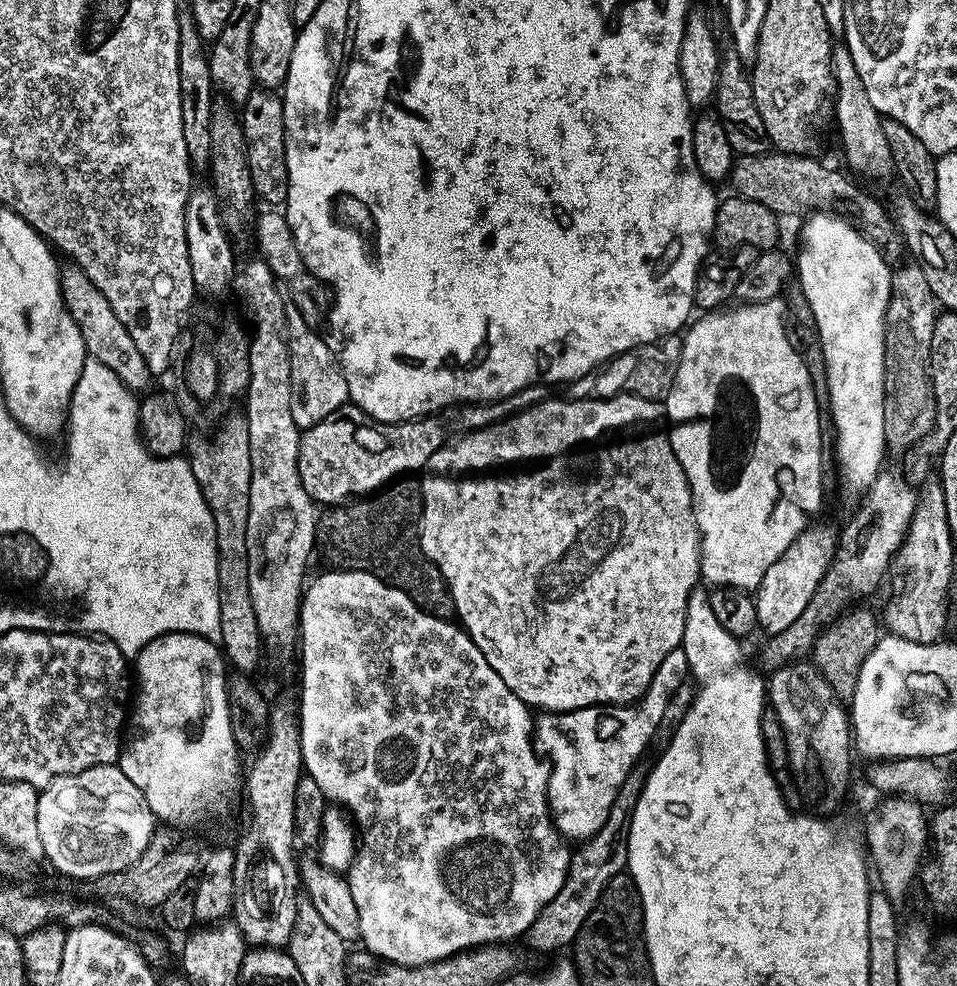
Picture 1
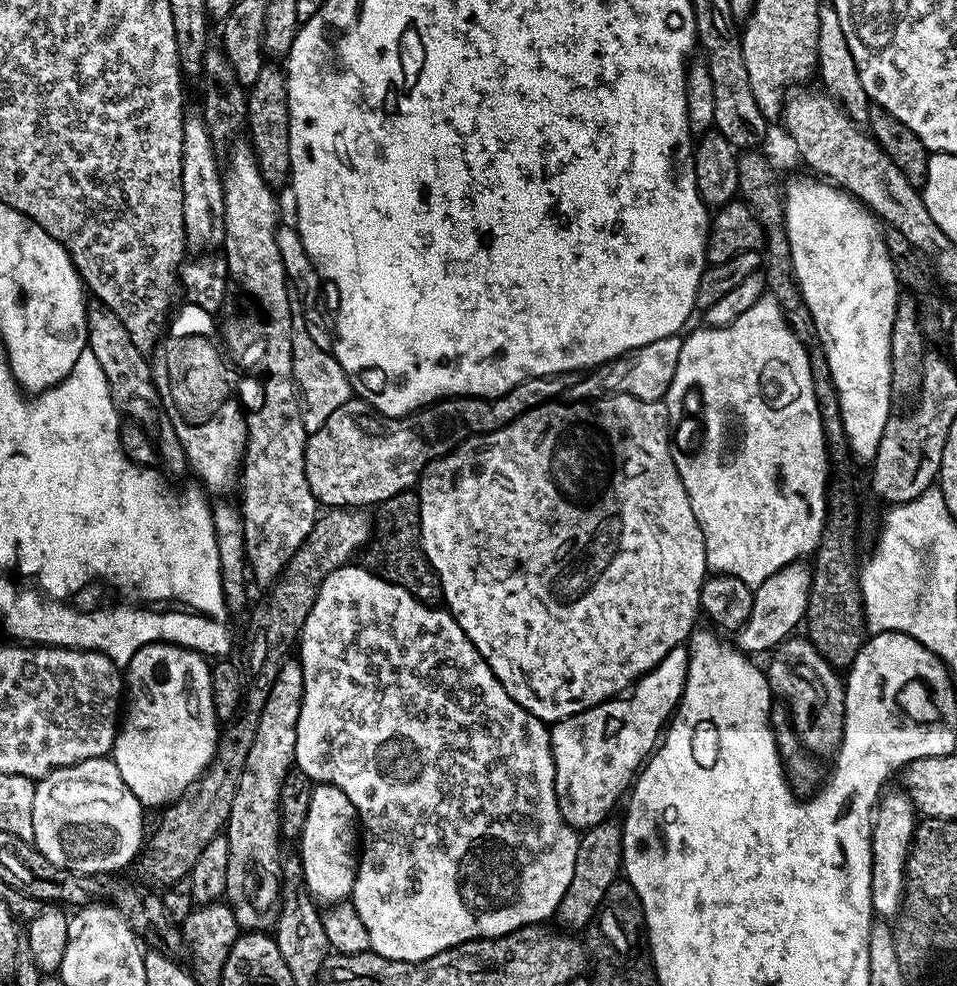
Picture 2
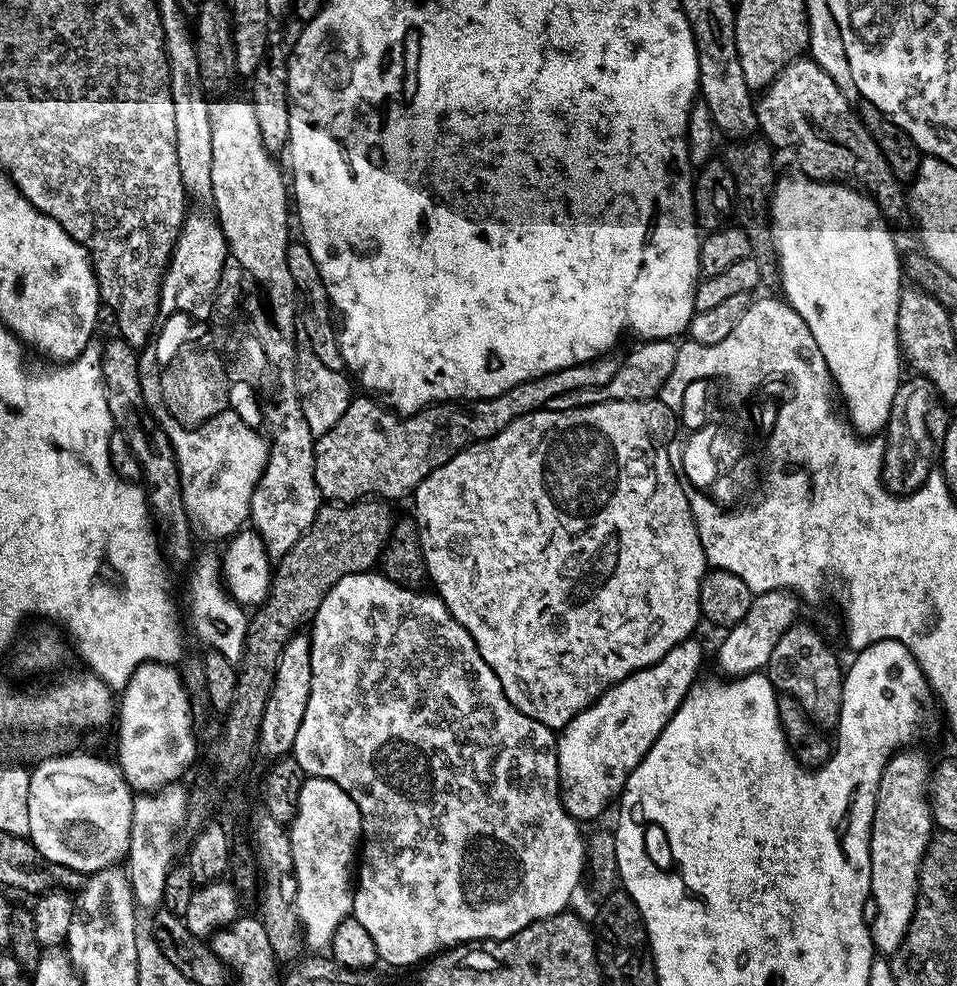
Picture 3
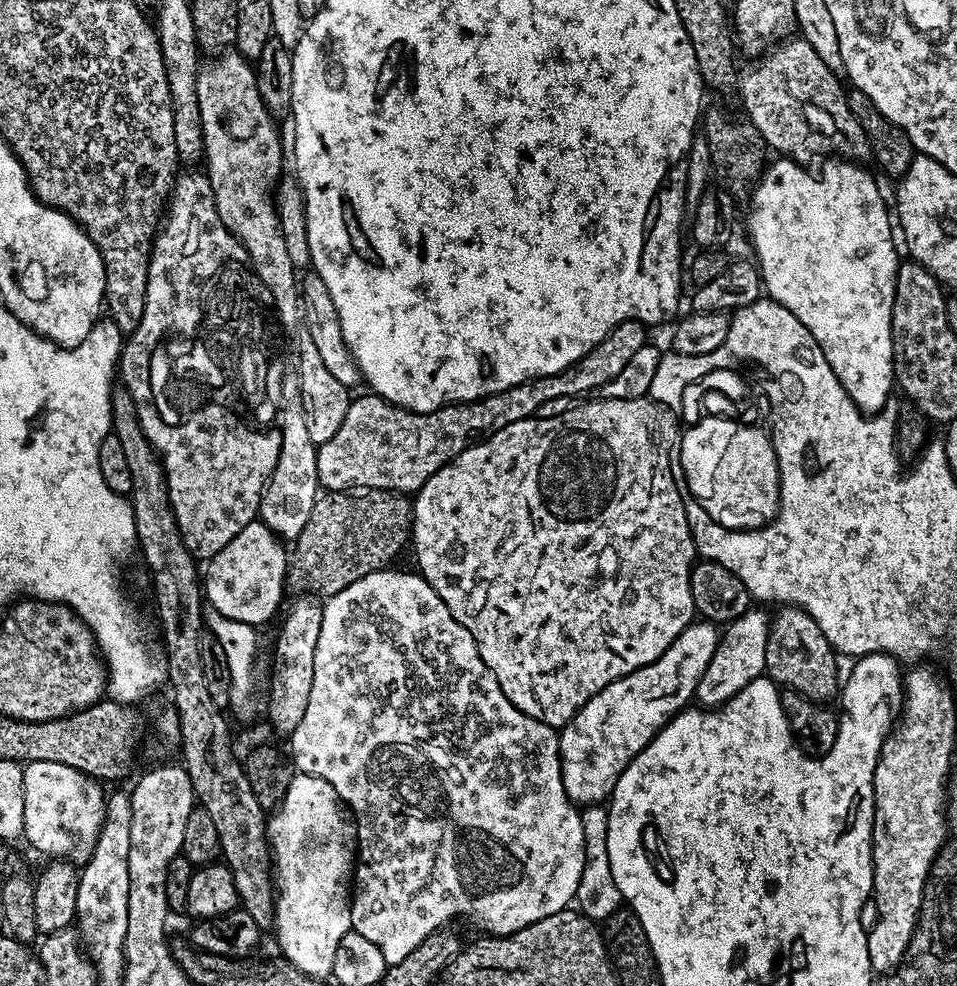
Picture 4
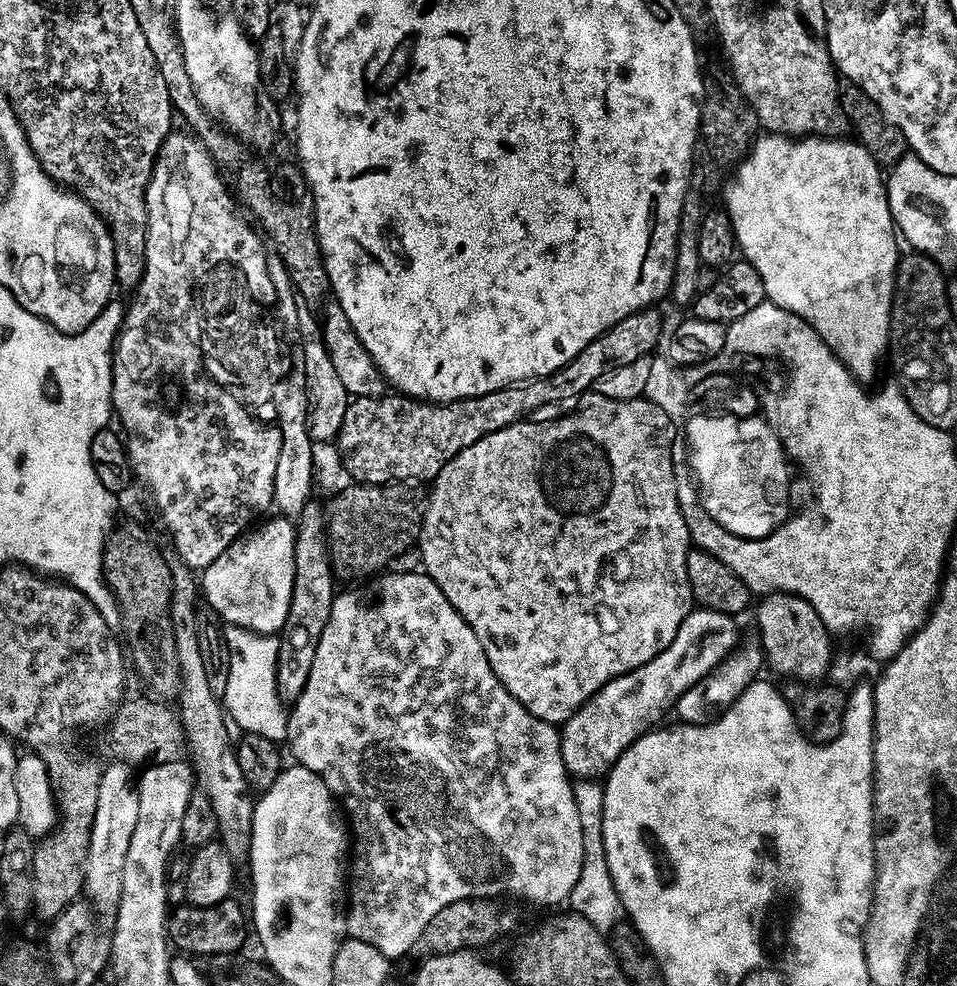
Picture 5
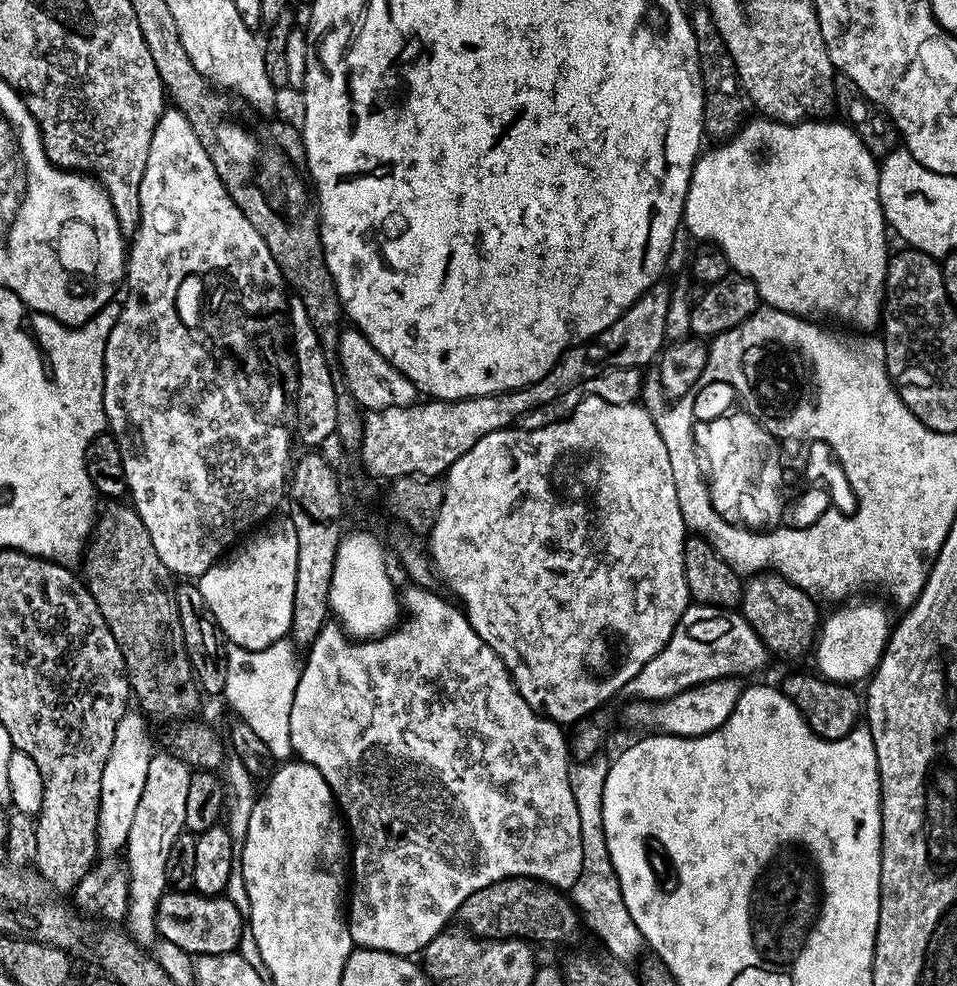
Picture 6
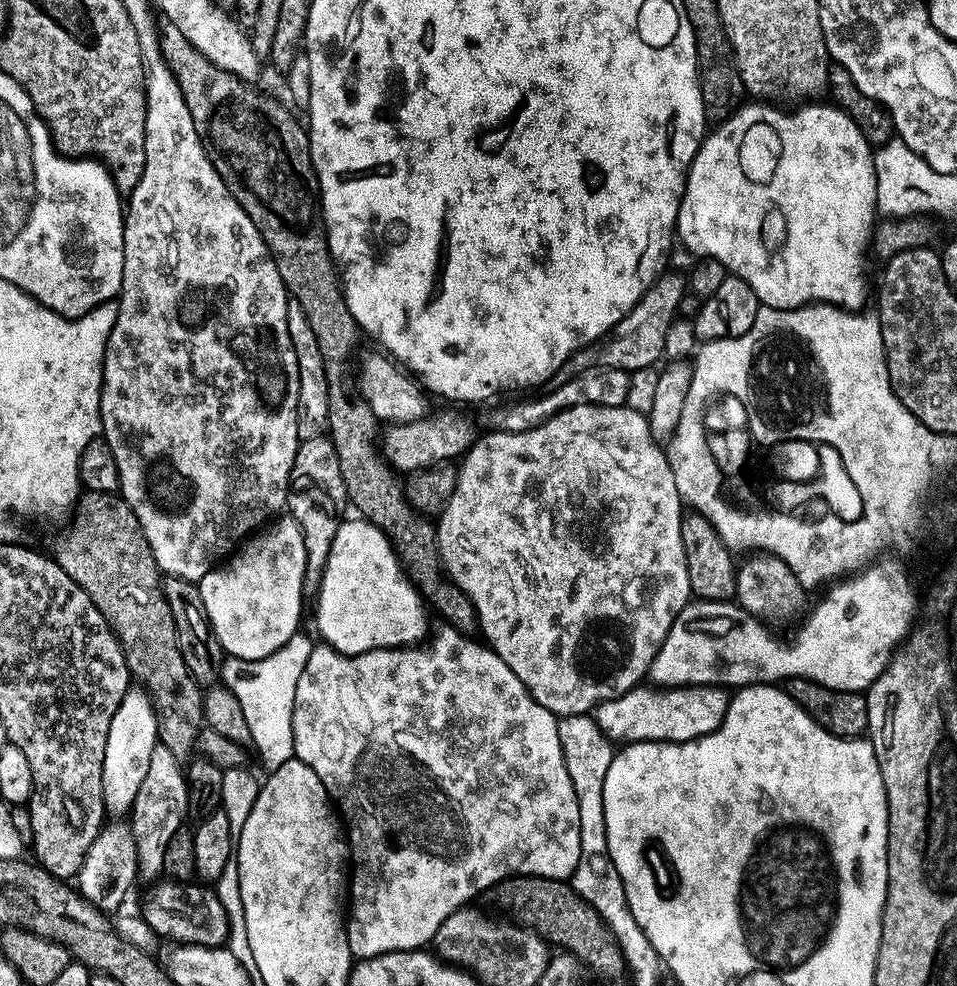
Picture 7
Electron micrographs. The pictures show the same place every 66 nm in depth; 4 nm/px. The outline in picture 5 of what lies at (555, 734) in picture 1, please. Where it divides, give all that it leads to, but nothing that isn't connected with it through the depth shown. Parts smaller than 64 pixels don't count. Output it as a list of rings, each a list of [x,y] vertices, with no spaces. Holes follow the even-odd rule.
[[[697,607],[678,626],[678,634],[674,634],[670,646],[650,662],[599,688],[559,729],[562,762],[569,777],[596,780],[611,772],[616,759],[639,736],[659,725],[679,696],[686,694],[694,682],[710,674],[734,651],[738,643],[736,623],[726,614]]]

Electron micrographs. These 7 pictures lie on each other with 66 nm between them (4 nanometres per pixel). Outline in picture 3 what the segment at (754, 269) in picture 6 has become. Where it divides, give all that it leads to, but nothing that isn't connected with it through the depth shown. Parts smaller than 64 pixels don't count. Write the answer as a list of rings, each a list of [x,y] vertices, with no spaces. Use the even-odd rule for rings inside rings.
[[[803,174],[796,176],[781,175],[777,179],[776,187],[772,190],[770,201],[770,237],[774,249],[775,259],[778,261],[780,272],[779,291],[782,290],[783,299],[806,322],[810,334],[814,334],[814,342],[818,342],[818,350],[822,350],[822,358],[826,358],[828,372],[832,375],[832,383],[835,391],[844,399],[848,407],[847,419],[853,429],[861,437],[869,438],[875,434],[883,433],[888,427],[890,418],[890,406],[894,406],[894,394],[902,382],[900,376],[900,364],[902,365],[902,353],[900,351],[900,339],[898,338],[898,302],[900,301],[900,289],[902,287],[902,252],[896,249],[896,240],[892,237],[889,221],[885,219],[875,200],[867,192],[856,186],[849,186],[844,182],[825,182],[813,180]]]

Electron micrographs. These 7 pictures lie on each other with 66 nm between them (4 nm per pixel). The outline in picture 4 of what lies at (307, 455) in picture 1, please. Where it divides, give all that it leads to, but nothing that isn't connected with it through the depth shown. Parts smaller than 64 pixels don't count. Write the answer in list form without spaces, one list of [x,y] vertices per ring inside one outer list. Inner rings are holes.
[[[623,320],[594,350],[590,350],[578,362],[571,364],[566,370],[549,376],[539,376],[533,380],[522,382],[508,392],[499,392],[493,396],[485,396],[482,400],[470,400],[463,404],[446,404],[433,412],[409,412],[400,408],[381,396],[367,394],[349,403],[346,418],[342,418],[342,426],[338,426],[338,434],[330,438],[330,442],[319,445],[316,450],[318,481],[329,492],[347,492],[354,488],[381,488],[391,492],[415,494],[420,487],[442,466],[446,466],[457,454],[464,452],[472,444],[494,435],[498,430],[510,426],[519,420],[531,420],[546,406],[546,402],[554,402],[558,398],[584,398],[595,393],[610,378],[618,378],[622,370],[634,358],[637,350],[649,343],[649,329],[641,320]]]

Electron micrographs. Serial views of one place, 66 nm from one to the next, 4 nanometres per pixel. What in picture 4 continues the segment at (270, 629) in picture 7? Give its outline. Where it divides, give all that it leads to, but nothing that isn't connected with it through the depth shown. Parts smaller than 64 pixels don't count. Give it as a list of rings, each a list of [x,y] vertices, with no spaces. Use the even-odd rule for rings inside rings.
[[[257,518],[248,523],[248,527],[238,530],[218,554],[207,561],[206,575],[202,588],[206,600],[218,614],[232,616],[234,622],[246,622],[260,626],[264,616],[280,604],[280,576],[287,577],[290,567],[290,556],[287,551],[280,552],[281,537],[265,528],[264,521]]]

